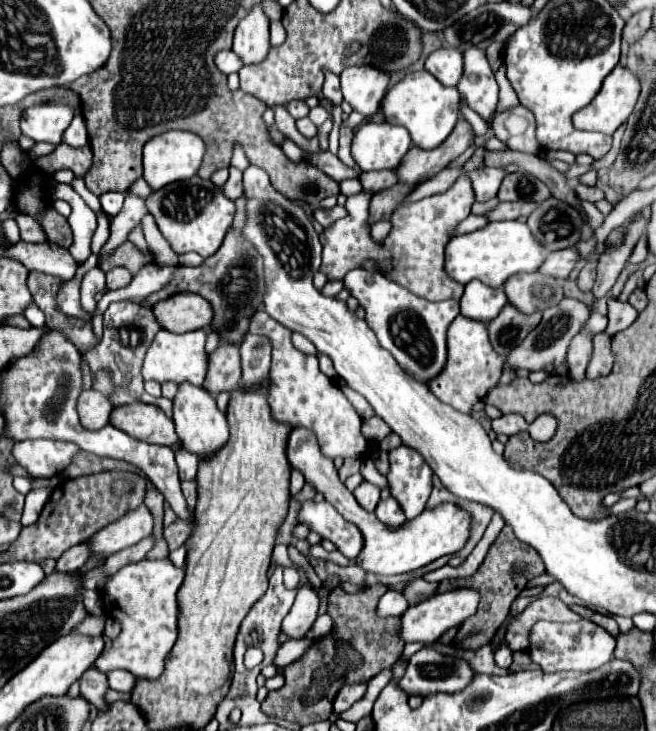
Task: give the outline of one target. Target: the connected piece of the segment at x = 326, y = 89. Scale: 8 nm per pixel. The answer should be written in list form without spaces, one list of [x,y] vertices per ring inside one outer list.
[[[326,74],[326,82],[322,86],[322,94],[332,100],[334,104],[342,104],[342,94],[340,94],[340,78],[336,74]]]

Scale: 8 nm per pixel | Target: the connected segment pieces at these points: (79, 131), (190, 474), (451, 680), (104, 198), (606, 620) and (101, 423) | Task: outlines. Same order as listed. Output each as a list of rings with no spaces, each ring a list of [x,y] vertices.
[[[76,114],[76,116],[74,116],[72,124],[70,124],[70,126],[68,126],[68,130],[64,132],[62,142],[70,144],[70,146],[74,146],[74,148],[80,148],[80,146],[88,144],[88,130],[86,130],[86,122],[84,122],[84,118],[82,118],[80,114]]]
[[[180,448],[180,450],[176,450],[176,464],[178,464],[182,480],[196,478],[196,468],[198,468],[198,456],[196,454]]]
[[[422,648],[410,658],[406,672],[398,682],[398,688],[410,696],[458,692],[472,680],[472,676],[474,672],[470,670],[468,662],[442,656],[432,648]]]
[[[120,192],[102,194],[102,196],[100,196],[100,204],[102,204],[102,210],[104,210],[108,216],[116,216],[116,214],[122,210],[122,194],[120,194]]]
[[[572,606],[572,610],[574,610],[576,614],[580,614],[582,618],[588,618],[588,620],[592,620],[594,624],[602,626],[602,628],[604,628],[604,630],[608,630],[612,636],[616,636],[616,634],[620,632],[620,630],[618,630],[618,624],[616,624],[616,620],[614,620],[612,616],[604,616],[604,614],[592,612],[592,610],[584,608],[584,606]]]
[[[86,390],[80,394],[80,398],[84,398],[84,404],[78,404],[76,408],[80,414],[80,422],[86,430],[100,430],[110,424],[110,412],[114,410],[114,406],[102,394]]]

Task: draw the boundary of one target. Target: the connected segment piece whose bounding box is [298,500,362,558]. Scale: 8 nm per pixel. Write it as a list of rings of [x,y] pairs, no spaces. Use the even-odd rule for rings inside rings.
[[[308,500],[302,504],[298,512],[298,522],[306,524],[310,532],[320,534],[320,538],[326,538],[336,544],[336,548],[346,556],[346,558],[356,558],[362,550],[362,534],[360,530],[346,522],[336,508],[332,508],[330,502],[314,502]]]

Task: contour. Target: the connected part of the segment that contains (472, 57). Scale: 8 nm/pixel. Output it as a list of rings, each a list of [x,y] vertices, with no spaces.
[[[470,48],[464,52],[464,76],[458,90],[466,98],[468,106],[484,120],[496,110],[498,84],[484,50]]]

